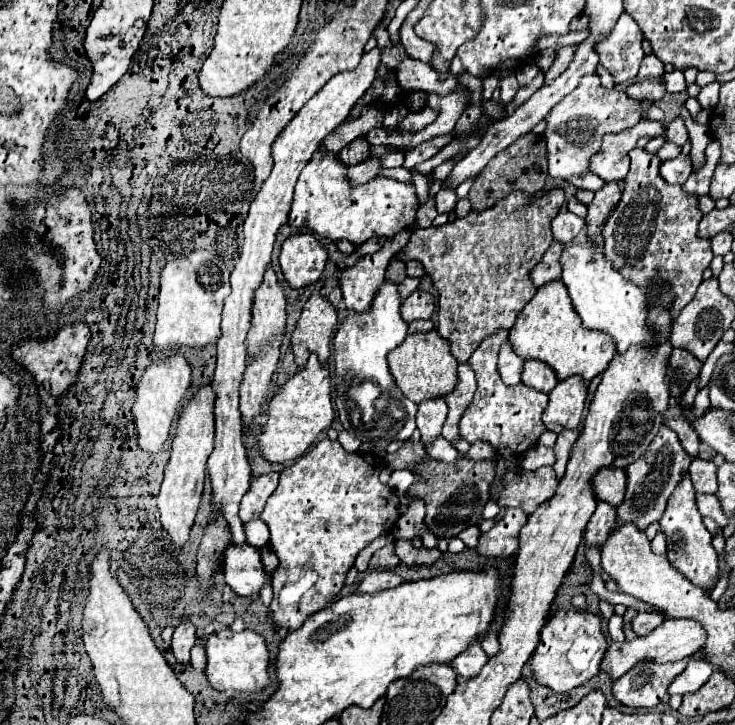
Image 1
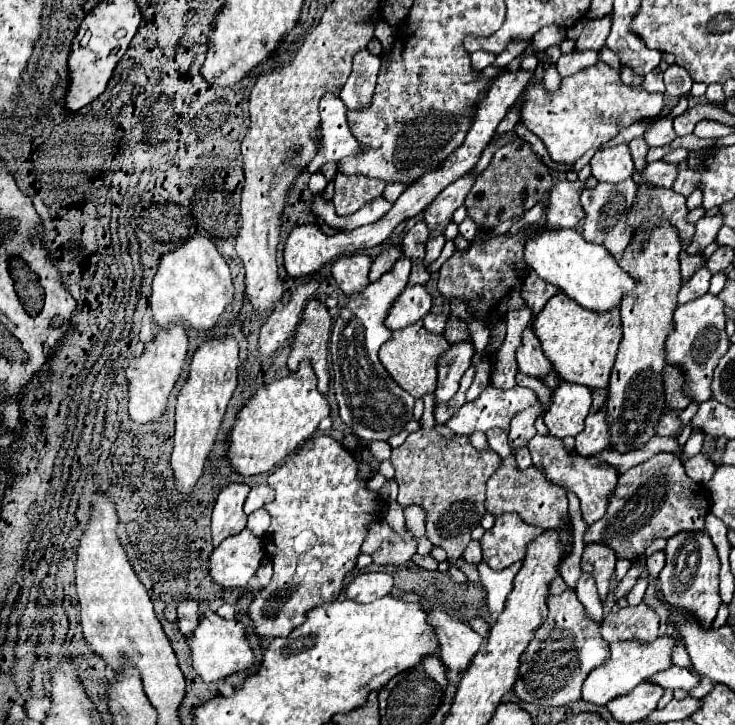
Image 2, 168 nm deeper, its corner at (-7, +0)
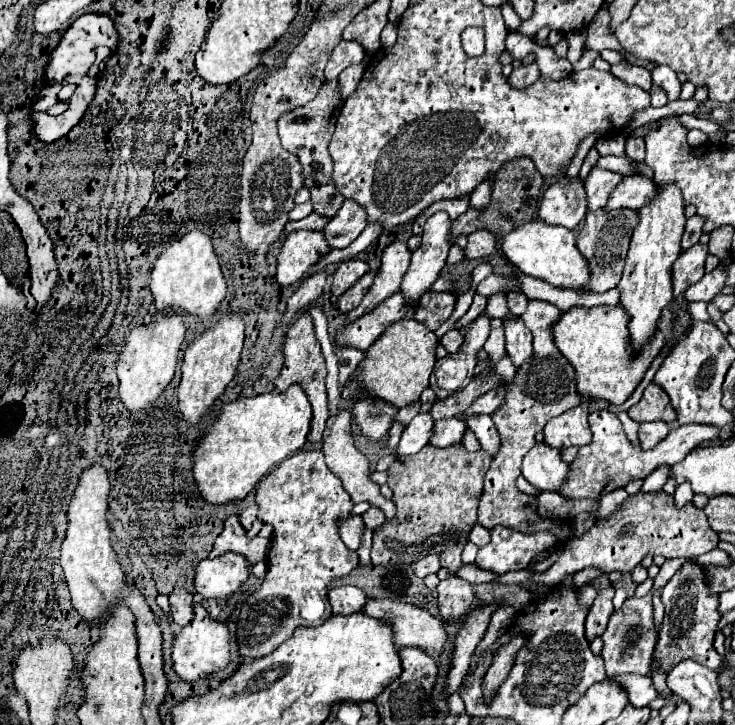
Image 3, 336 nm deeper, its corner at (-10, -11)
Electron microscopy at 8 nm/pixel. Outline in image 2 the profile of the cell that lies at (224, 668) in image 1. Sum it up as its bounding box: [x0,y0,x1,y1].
[189,609,257,683]

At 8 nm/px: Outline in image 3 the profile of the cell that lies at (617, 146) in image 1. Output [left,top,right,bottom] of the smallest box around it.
[584,166,622,212]

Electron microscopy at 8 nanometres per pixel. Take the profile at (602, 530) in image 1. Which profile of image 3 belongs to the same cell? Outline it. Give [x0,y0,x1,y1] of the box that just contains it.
[586,574,614,642]

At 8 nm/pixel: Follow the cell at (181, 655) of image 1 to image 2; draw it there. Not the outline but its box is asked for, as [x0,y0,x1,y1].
[177,601,199,637]

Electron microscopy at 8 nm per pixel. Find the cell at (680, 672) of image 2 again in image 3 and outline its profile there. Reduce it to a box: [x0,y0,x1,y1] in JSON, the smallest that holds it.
[608,674,658,708]

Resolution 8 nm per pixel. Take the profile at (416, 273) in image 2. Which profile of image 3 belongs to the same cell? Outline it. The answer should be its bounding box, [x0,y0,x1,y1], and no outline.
[414,292,456,332]

